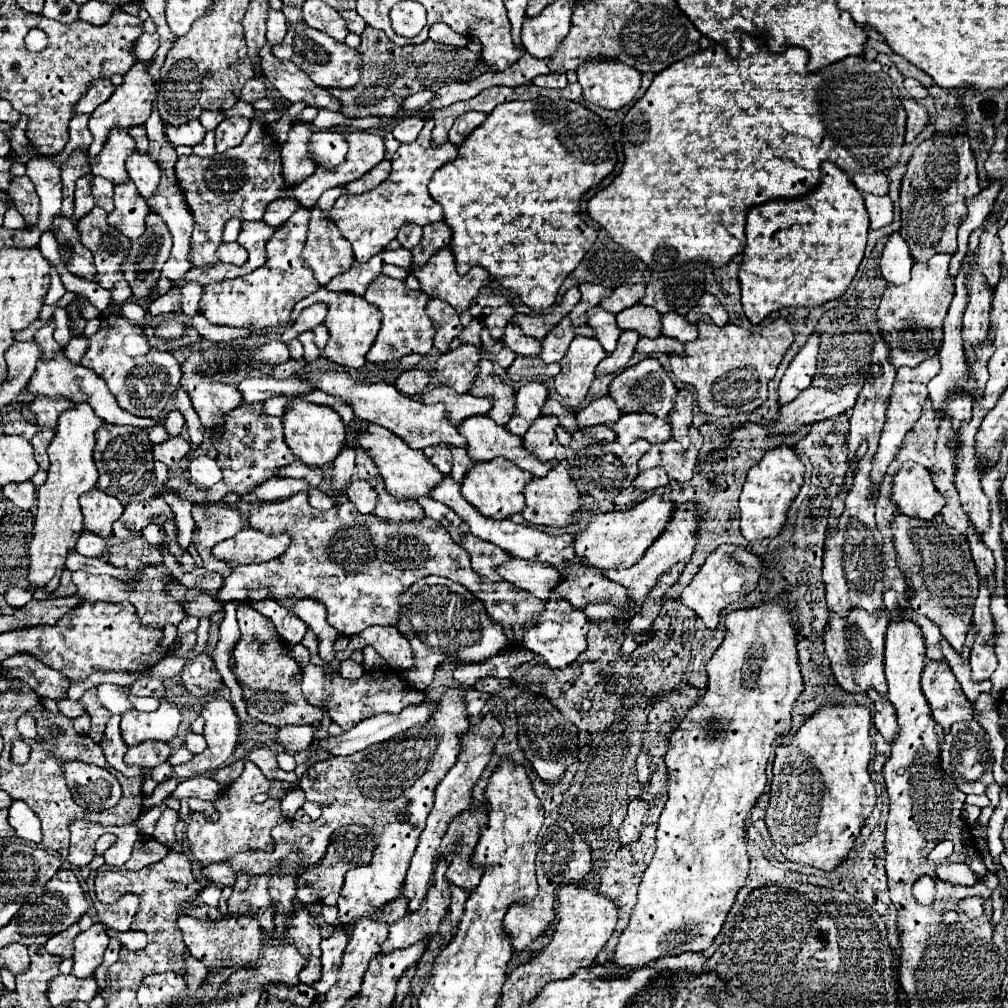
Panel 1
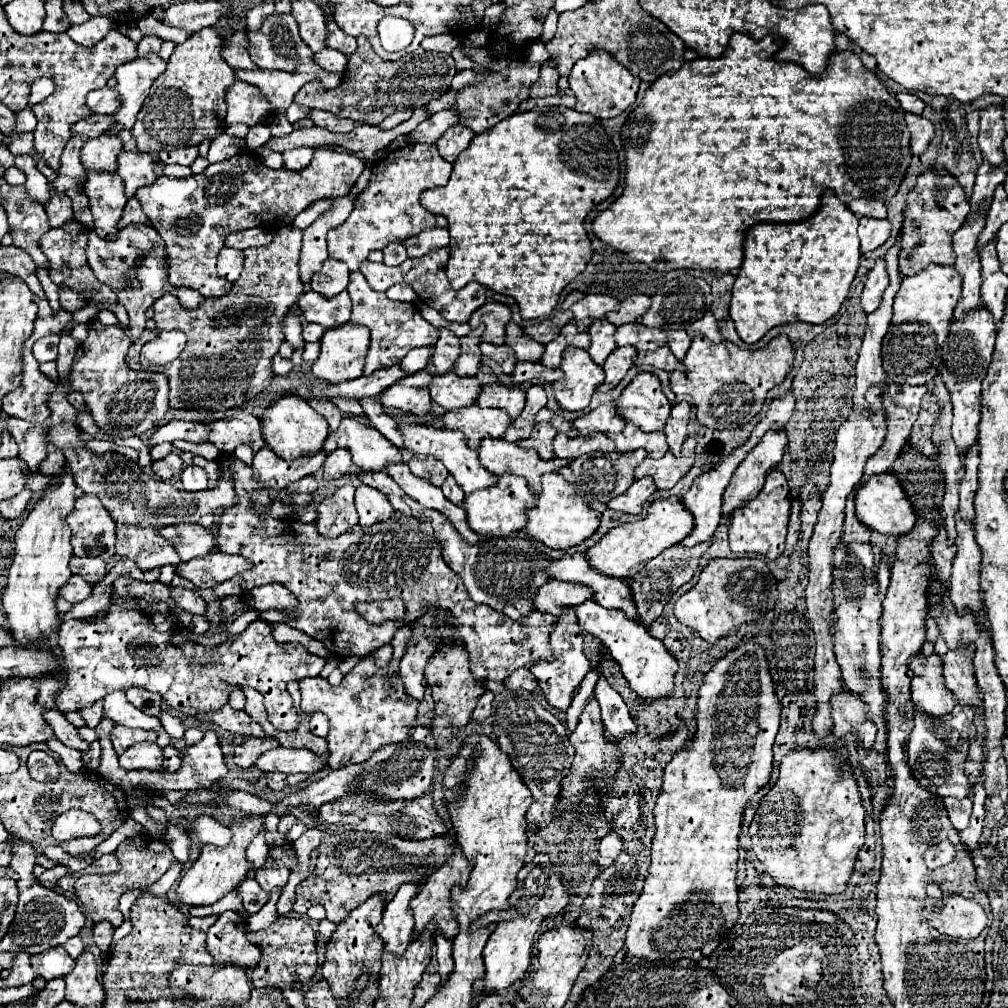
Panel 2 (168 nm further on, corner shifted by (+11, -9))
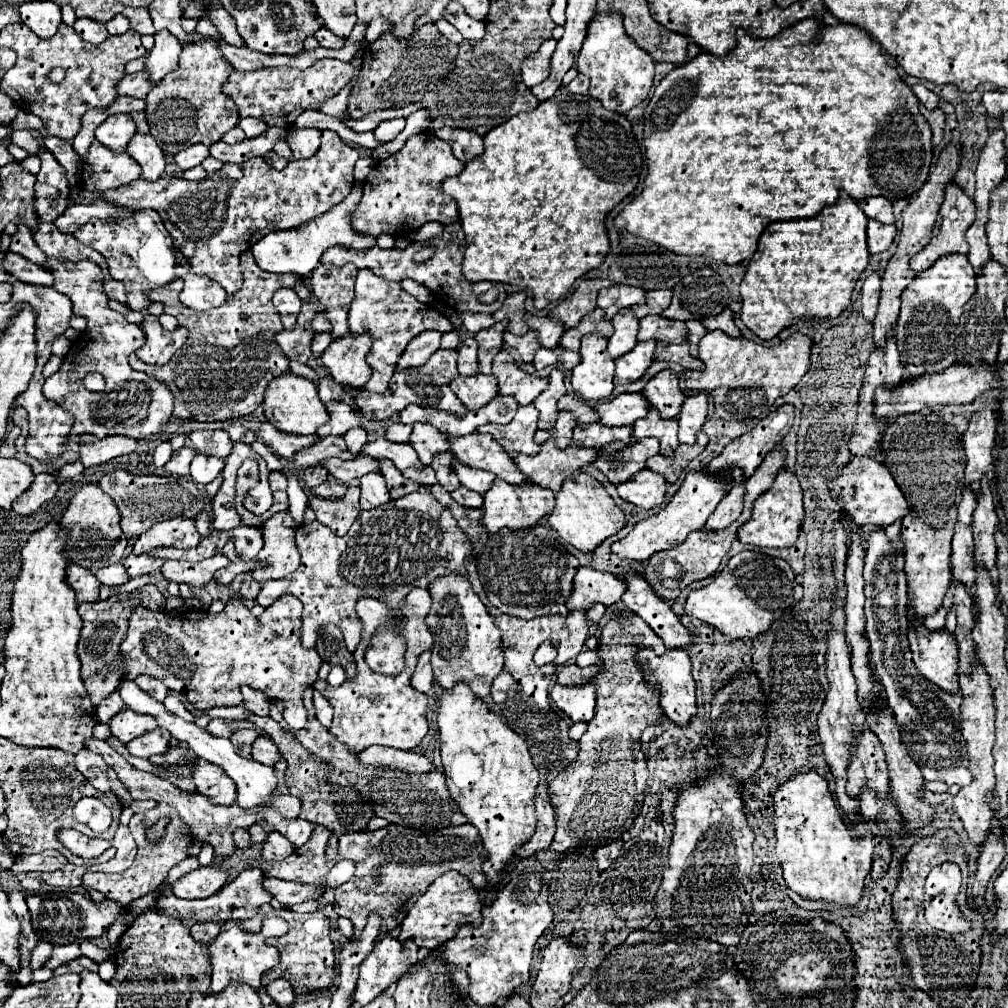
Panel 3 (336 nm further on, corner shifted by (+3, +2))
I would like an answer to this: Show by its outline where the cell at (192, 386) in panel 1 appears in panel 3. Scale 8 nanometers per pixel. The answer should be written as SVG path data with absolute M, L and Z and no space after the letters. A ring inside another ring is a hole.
M269 422L259 424L257 436L259 436L259 440L263 440L263 442L265 442L277 456L281 456L283 460L291 460L293 454L297 454L297 450L309 448L309 446L313 446L313 442L321 440L317 434L311 434L311 436L285 434L285 432L273 428Z

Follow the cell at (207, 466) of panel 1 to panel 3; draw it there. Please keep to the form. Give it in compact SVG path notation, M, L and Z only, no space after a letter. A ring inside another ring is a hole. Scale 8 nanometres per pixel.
M195 454L193 462L191 462L191 478L197 484L209 484L211 480L215 480L219 476L223 466L225 466L225 462L221 458Z

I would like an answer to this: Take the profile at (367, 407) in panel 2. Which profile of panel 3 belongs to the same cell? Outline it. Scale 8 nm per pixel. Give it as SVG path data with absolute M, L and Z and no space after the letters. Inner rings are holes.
M361 270L355 284L355 300L349 306L349 332L351 334L367 334L373 340L373 346L367 354L367 364L373 370L371 380L367 382L365 390L369 392L385 392L389 388L389 382L397 358L405 352L405 346L421 332L425 330L439 330L439 332L451 332L453 326L445 316L441 316L439 310L431 308L429 304L421 304L417 298L407 294L399 282L389 282L385 278L379 278L371 274L369 270Z

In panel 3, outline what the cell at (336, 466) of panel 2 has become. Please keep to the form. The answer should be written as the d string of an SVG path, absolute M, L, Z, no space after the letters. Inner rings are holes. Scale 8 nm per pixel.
M351 428L343 438L345 438L347 446L349 446L349 452L359 454L361 446L367 442L367 430L365 428Z

